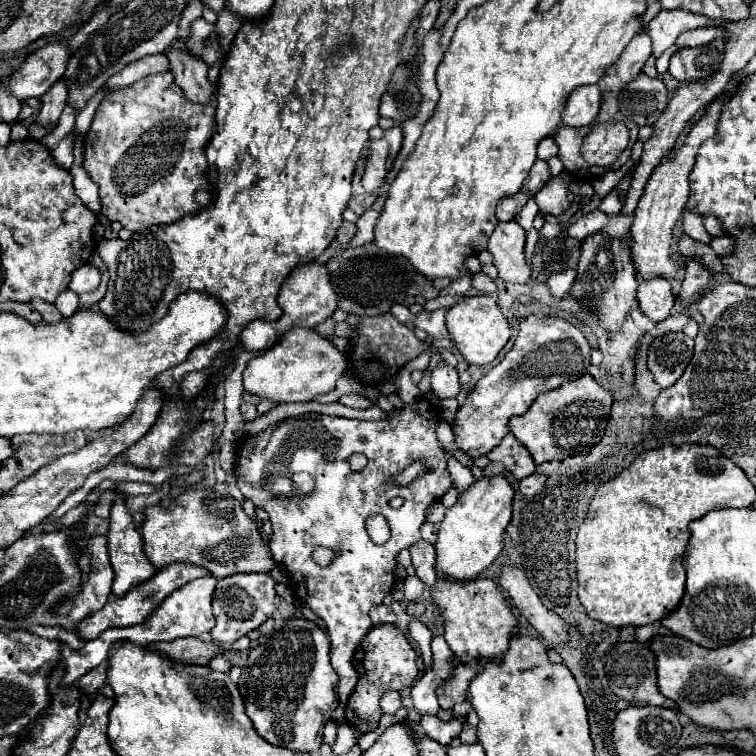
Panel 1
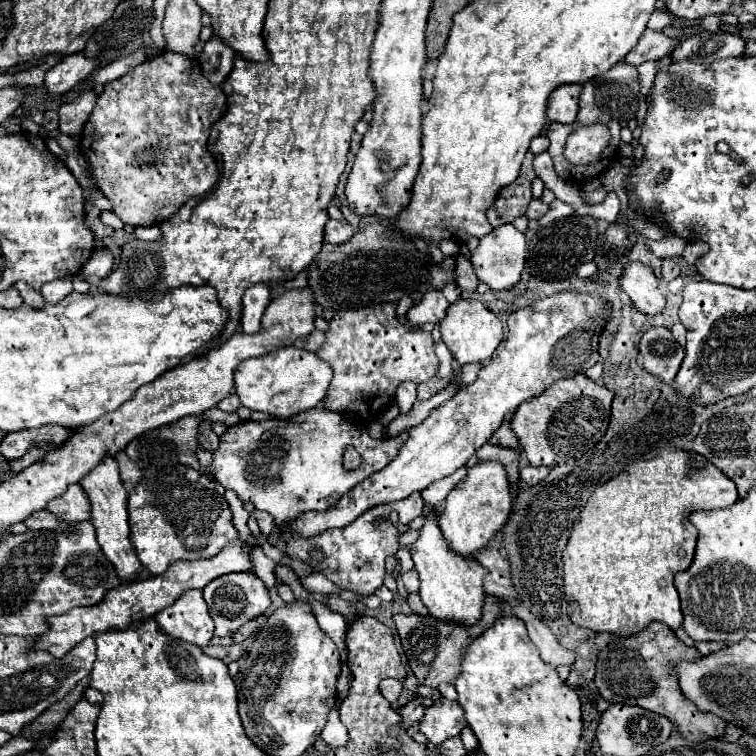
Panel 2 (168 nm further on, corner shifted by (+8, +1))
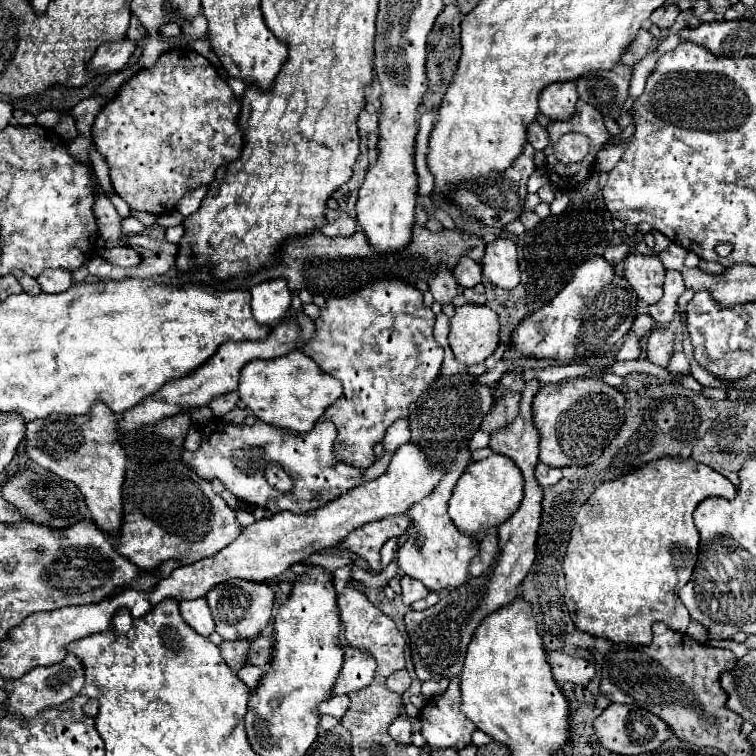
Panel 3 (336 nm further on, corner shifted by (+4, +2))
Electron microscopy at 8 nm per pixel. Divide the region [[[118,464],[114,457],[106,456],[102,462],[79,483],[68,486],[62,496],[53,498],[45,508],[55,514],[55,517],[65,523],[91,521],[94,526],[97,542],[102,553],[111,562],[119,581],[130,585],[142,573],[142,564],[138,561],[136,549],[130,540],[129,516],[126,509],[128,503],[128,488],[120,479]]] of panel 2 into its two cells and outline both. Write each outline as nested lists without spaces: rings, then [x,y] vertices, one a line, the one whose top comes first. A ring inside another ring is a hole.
[[[106,456],[102,462],[93,470],[90,470],[86,477],[80,480],[88,498],[90,499],[92,519],[97,542],[102,553],[111,562],[119,581],[123,585],[130,585],[138,579],[142,573],[142,564],[138,561],[136,549],[130,540],[129,516],[126,509],[128,503],[128,488],[120,479],[118,464],[114,457]]]
[[[80,483],[71,484],[62,496],[53,498],[45,508],[65,523],[91,521],[90,499]]]

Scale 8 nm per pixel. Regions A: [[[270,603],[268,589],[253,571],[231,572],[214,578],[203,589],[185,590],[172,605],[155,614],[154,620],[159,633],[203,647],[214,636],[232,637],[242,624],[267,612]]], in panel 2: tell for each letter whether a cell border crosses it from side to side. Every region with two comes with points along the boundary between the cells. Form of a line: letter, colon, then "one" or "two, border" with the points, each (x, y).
A: two, border (203, 589), (202, 597), (214, 624), (214, 635)

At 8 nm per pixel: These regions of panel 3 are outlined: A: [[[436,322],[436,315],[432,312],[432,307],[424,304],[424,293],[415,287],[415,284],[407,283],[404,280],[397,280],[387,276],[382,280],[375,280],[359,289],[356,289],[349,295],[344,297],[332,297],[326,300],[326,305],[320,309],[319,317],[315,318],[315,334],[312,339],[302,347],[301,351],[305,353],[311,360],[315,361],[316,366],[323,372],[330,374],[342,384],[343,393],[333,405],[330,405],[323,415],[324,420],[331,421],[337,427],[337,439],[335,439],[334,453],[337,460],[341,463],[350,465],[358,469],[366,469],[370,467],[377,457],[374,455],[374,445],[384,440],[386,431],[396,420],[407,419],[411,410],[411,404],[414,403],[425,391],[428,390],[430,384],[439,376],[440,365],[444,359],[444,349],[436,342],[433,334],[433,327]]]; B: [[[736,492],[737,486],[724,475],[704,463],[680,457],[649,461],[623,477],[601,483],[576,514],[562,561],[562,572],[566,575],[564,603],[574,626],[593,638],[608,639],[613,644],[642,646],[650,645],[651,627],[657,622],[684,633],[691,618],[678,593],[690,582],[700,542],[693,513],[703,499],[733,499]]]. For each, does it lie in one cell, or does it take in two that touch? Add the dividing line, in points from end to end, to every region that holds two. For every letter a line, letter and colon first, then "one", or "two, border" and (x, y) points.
A: one
B: one

